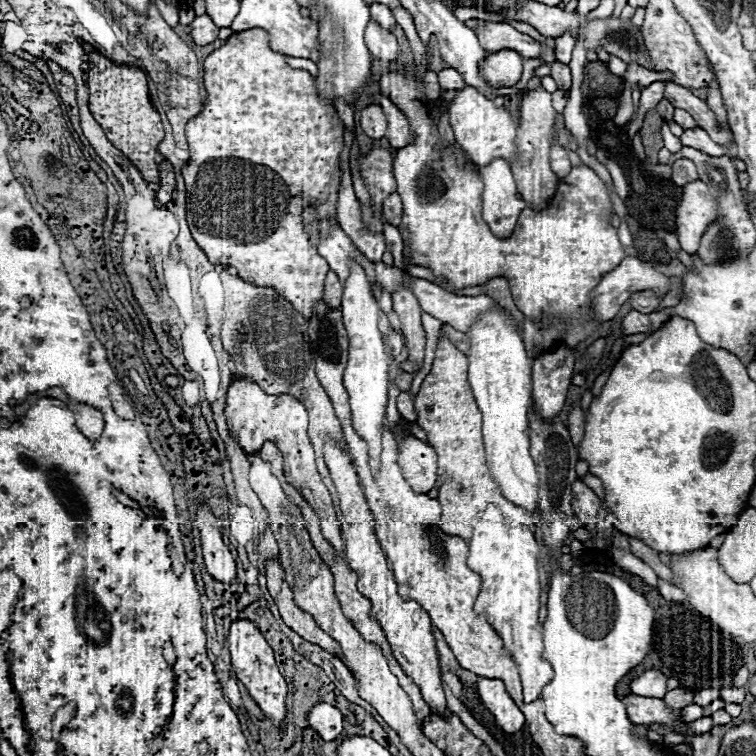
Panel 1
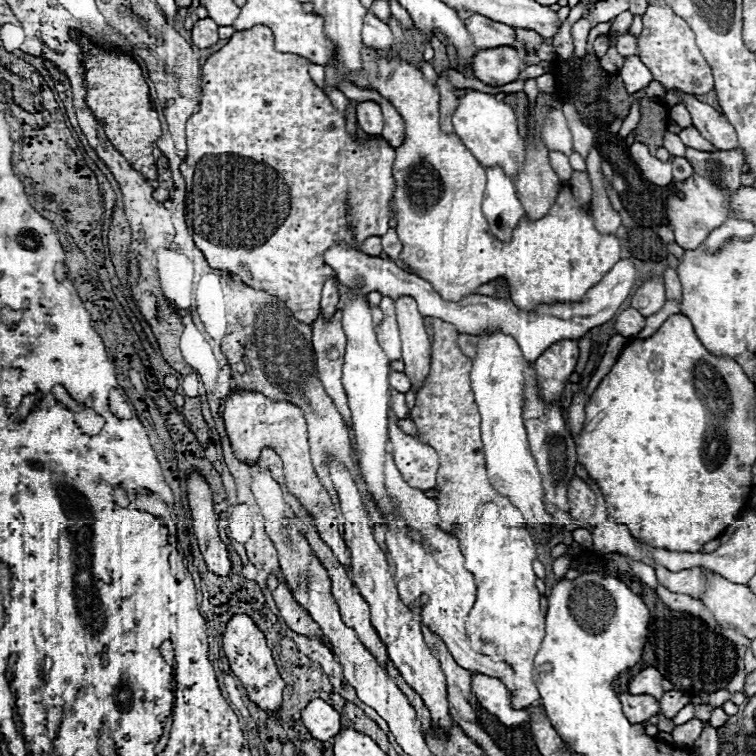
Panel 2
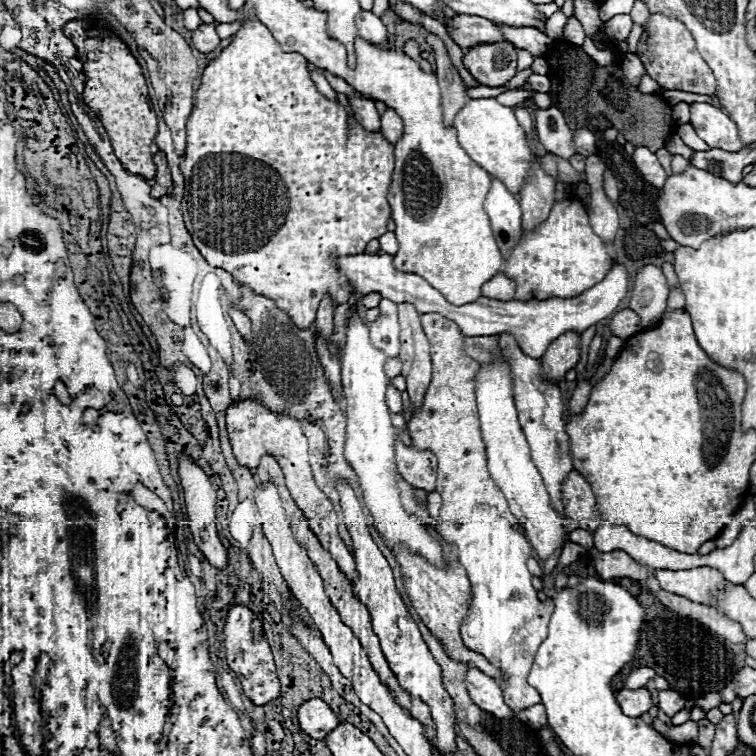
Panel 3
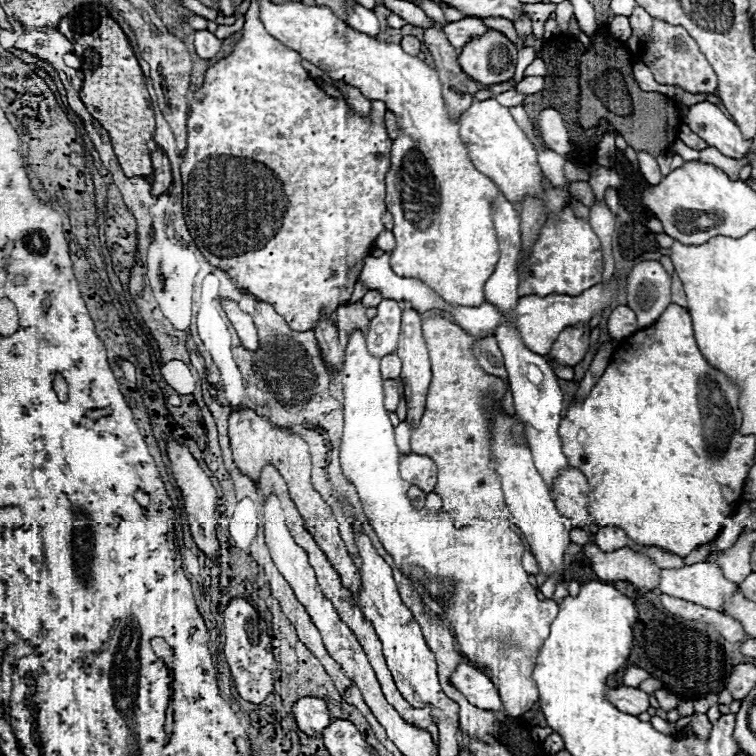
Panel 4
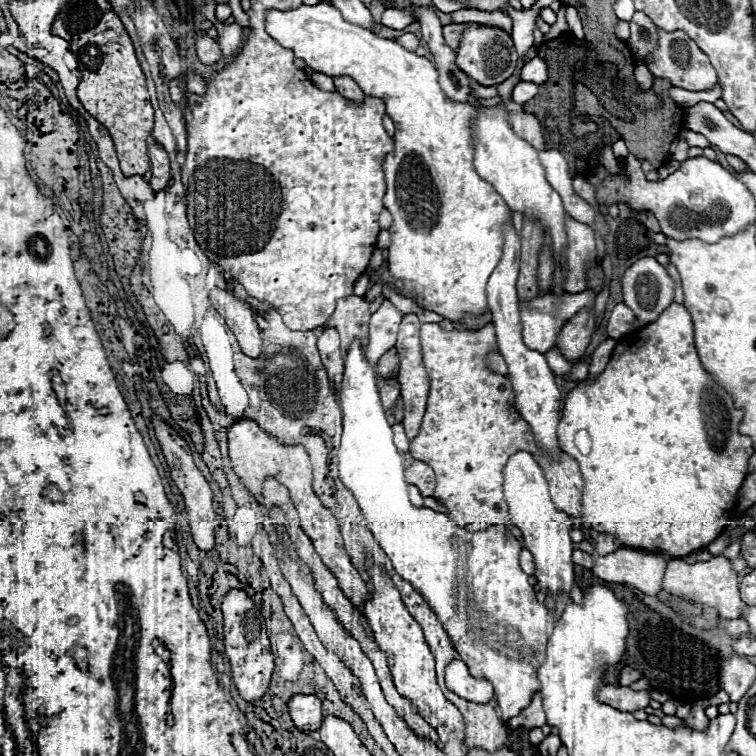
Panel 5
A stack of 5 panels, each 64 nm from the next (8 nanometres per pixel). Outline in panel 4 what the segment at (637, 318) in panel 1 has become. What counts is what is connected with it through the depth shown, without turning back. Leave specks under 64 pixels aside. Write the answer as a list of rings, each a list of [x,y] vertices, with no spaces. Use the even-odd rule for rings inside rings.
[[[616,306],[608,318],[608,332],[614,340],[624,340],[626,336],[634,334],[638,330],[636,326],[636,314],[628,306]]]

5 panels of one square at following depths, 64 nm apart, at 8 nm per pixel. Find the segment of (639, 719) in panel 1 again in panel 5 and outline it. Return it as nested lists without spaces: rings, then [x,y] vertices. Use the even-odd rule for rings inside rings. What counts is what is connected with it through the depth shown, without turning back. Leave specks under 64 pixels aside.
[[[602,686],[598,690],[598,700],[622,712],[634,712],[646,708],[646,690],[634,692],[628,686]]]

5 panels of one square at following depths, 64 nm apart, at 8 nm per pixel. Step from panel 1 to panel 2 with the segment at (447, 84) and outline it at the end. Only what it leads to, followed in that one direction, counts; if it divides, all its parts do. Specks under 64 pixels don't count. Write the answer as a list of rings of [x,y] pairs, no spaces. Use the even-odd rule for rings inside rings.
[[[450,70],[446,72],[446,76],[450,76],[450,82],[456,86],[456,88],[472,88],[472,90],[478,90],[478,92],[490,92],[492,88],[488,88],[486,84],[482,84],[480,80],[476,78],[466,78],[462,76],[458,70]]]

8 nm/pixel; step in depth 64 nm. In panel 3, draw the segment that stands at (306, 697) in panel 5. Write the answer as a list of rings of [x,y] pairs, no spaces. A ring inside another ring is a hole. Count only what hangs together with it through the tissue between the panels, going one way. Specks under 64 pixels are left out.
[[[310,698],[310,700],[300,704],[298,722],[300,722],[300,728],[310,738],[316,738],[316,740],[324,740],[326,732],[330,732],[330,728],[338,726],[338,720],[336,720],[334,712],[320,698]]]

